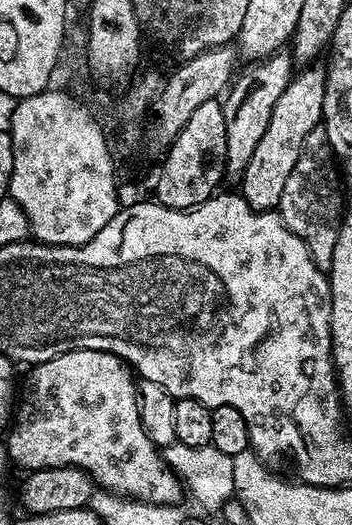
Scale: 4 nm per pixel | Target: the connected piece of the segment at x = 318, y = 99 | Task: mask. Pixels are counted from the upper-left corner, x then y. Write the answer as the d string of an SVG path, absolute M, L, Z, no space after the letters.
M310 65L299 71L302 72L299 75L297 72L284 93L280 93L280 101L276 101L276 109L272 109L272 121L268 121L268 129L264 137L260 137L248 161L248 169L244 169L242 174L240 194L244 201L248 201L252 211L274 211L277 208L284 193L284 184L292 174L292 165L296 165L308 133L323 122L326 72L318 65Z

